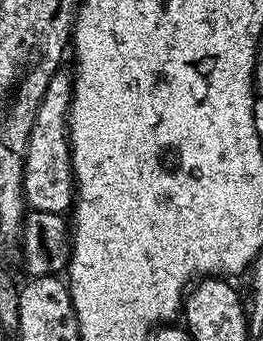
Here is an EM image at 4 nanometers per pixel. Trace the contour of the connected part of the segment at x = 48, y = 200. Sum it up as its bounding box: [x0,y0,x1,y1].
[24,71,74,214]

